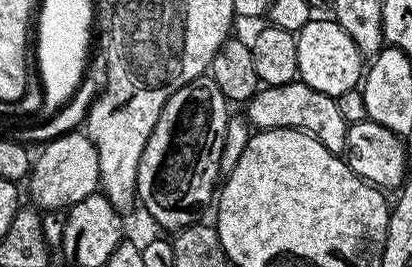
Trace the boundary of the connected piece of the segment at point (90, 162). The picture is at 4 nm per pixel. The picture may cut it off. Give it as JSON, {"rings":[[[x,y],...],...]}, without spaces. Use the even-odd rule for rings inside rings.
{"rings":[[[69,132],[49,141],[44,151],[35,155],[31,171],[26,179],[26,190],[32,193],[31,201],[41,211],[64,210],[86,200],[86,196],[97,193],[100,185],[98,152],[96,145],[88,139],[87,133]]]}

